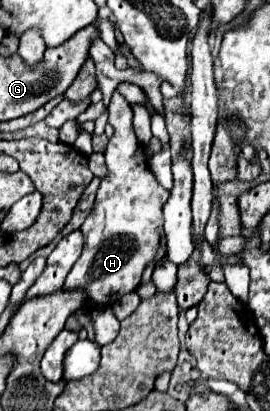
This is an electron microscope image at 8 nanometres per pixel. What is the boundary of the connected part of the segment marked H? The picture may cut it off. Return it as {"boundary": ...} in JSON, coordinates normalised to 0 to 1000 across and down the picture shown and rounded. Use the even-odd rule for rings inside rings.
{"boundary":[[[441,224],[419,229],[404,253],[404,302],[426,311],[426,326],[389,360],[396,428],[374,433],[352,511],[300,550],[315,574],[307,618],[233,696],[241,706],[322,706],[330,730],[374,745],[426,740],[463,715],[507,706],[537,647],[604,623],[596,496],[626,482],[626,462],[611,462],[552,414],[537,360],[522,360],[493,321],[493,268]]]}

